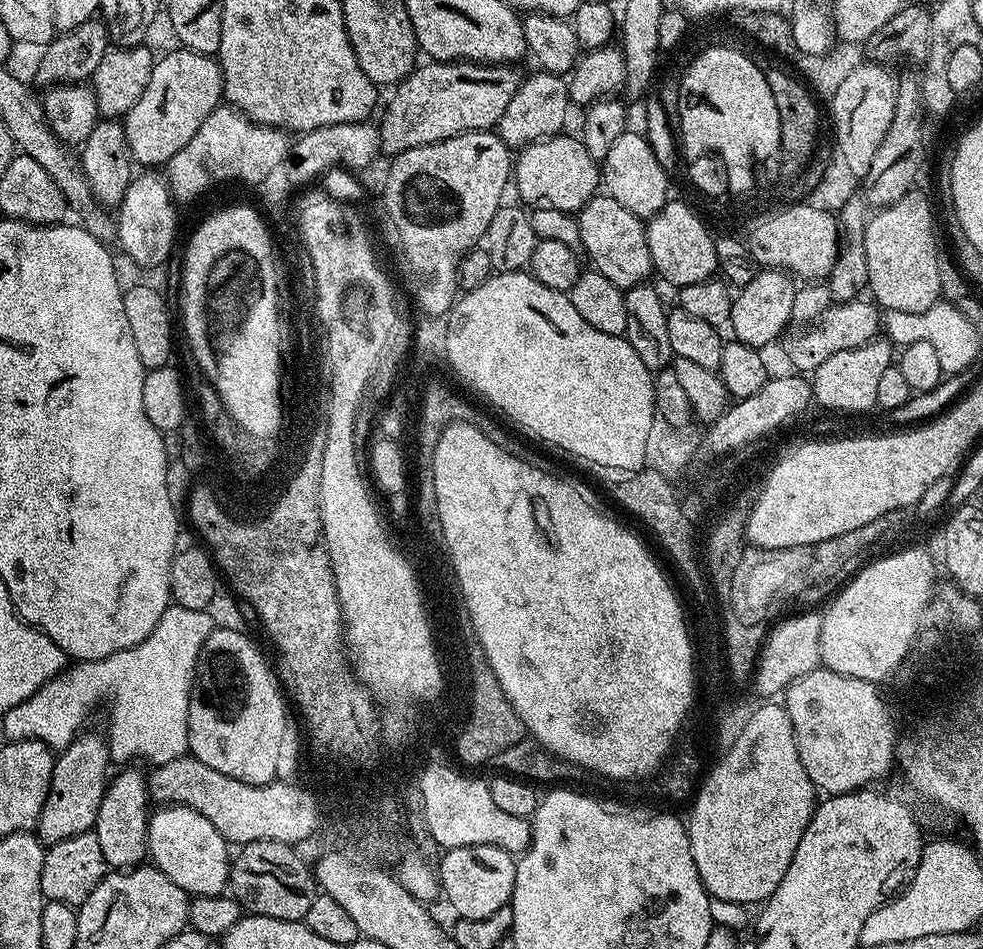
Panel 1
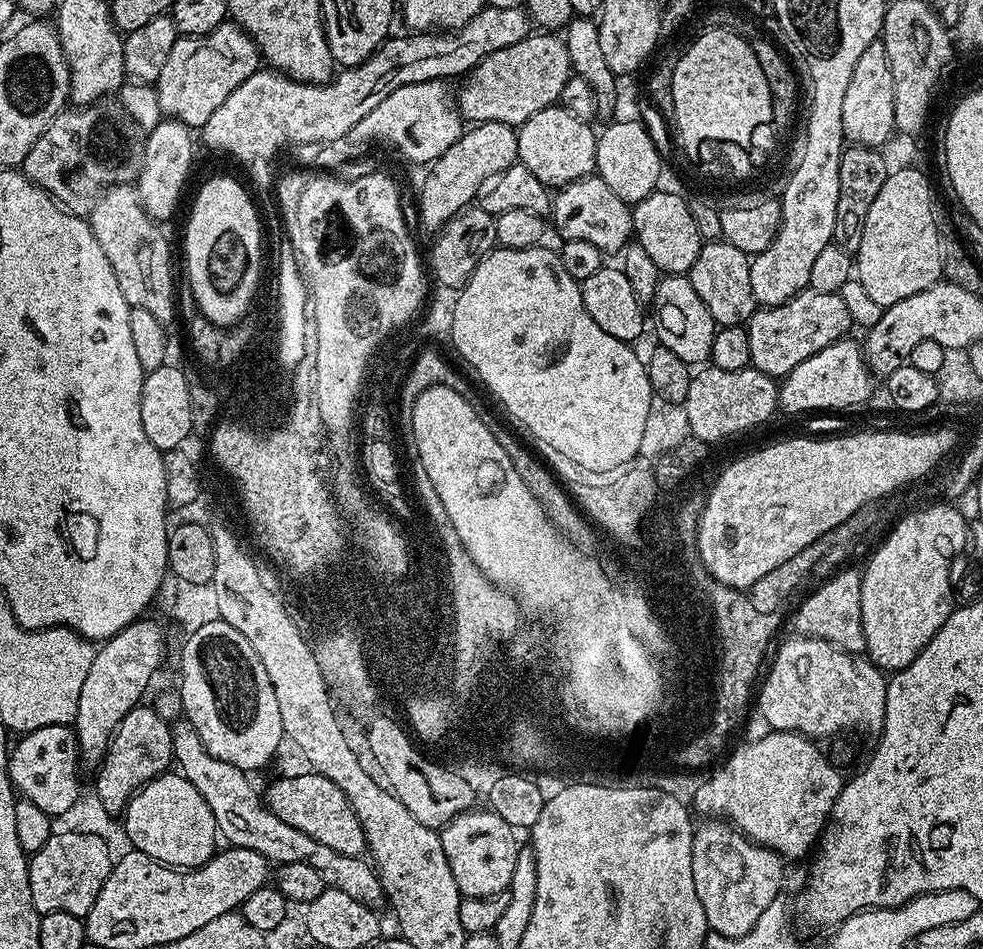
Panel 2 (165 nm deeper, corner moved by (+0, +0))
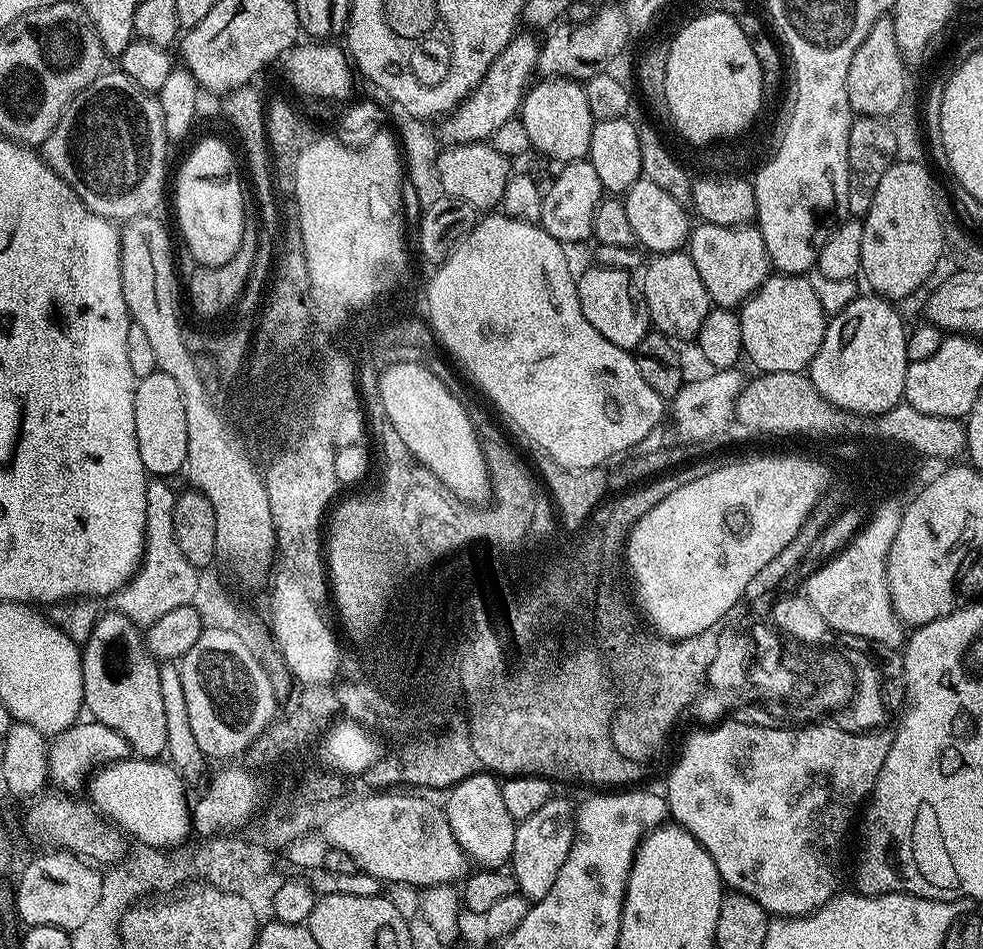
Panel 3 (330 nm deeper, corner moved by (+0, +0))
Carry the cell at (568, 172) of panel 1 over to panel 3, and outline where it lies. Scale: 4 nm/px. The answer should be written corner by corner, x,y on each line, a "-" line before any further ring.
544,78
533,83
524,93
518,119
526,126
526,138
530,138
532,148
552,160
567,162
583,160
590,150
592,125
590,102
586,102
584,84
563,78

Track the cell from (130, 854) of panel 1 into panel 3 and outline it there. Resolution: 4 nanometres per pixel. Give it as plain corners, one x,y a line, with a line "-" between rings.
107,612
82,644
84,708
93,721
118,730
137,757
163,757
166,746
166,710
162,707
160,664
147,646
142,628
118,612

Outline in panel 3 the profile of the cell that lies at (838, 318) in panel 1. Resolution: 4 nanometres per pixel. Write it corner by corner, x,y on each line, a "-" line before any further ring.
783,274
769,275
766,282
762,282
760,289
751,296
748,300
745,300
738,309
738,315
740,317
740,325
742,326
742,346
744,347
744,356
746,360
756,367
757,373
763,374
765,372
804,372
812,363
812,359
818,354
818,350
822,346
822,338
826,334
828,329
829,317
822,310
822,302
818,302
818,294
814,294
814,286
810,286
807,275
801,274
799,276
785,276

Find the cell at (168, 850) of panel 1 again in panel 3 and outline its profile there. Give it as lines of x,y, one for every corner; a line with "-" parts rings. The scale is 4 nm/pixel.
133,758
106,764
93,772
86,792
92,795
90,800
96,811
107,817
121,833
132,835
143,846
171,850
188,840
192,828
190,800
184,797
184,787
184,777
171,763
160,758

